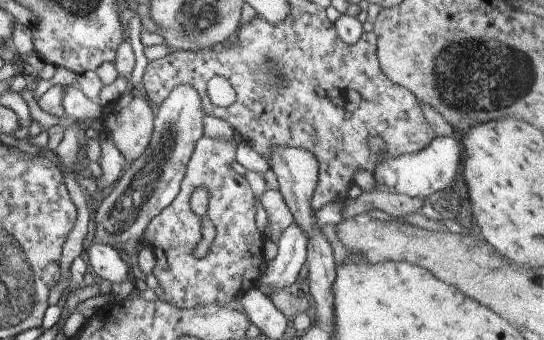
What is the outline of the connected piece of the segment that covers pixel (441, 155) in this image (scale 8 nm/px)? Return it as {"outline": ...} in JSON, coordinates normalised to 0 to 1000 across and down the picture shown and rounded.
{"outline":[[[805,403],[770,450],[735,456],[724,468],[711,459],[684,500],[695,562],[735,568],[746,576],[781,585],[800,565],[824,553],[846,500],[849,432],[844,409]]]}

